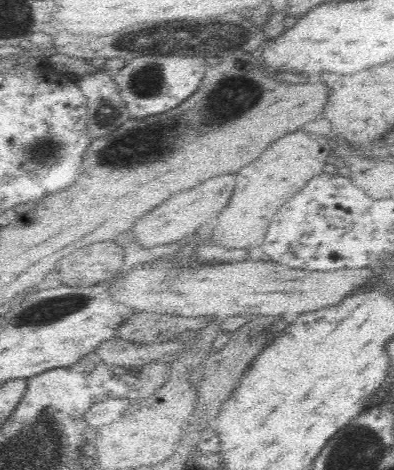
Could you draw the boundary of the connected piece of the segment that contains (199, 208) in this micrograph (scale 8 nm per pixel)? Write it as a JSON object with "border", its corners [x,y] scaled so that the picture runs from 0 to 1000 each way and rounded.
{"border":[[[561,370],[561,374],[546,374],[546,379],[505,391],[500,400],[444,413],[439,421],[429,421],[409,438],[398,438],[383,451],[373,451],[368,460],[358,460],[332,481],[343,515],[358,519],[363,528],[388,528],[404,519],[449,515],[449,511],[490,498],[505,481],[515,481],[520,472],[546,464],[571,443],[571,434],[581,430],[581,421],[591,413],[591,400],[596,400],[596,370]]]}

